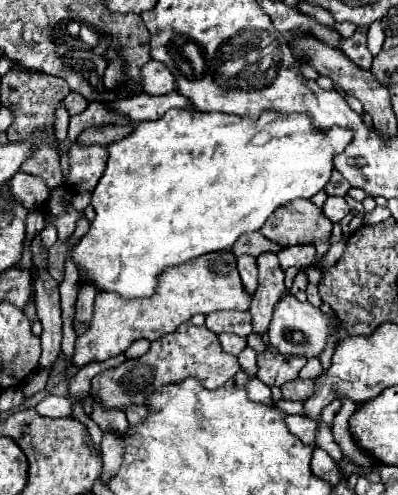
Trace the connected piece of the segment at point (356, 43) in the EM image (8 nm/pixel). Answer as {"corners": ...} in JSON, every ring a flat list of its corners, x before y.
{"corners":[[358,26,358,30,354,32,354,36,344,38,340,42,338,50,344,56,348,56,354,64,358,64,360,68,370,70,370,66,372,66,372,54,366,48,366,32,368,32,368,26]]}

